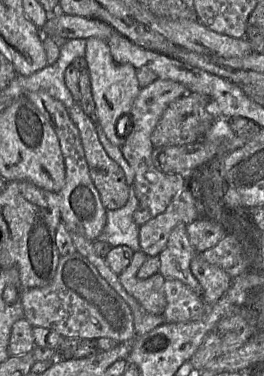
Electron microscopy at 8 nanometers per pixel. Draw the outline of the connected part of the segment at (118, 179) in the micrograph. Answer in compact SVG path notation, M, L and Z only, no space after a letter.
M79 103L68 109L69 117L77 126L83 145L91 179L106 210L125 206L130 186L122 168L111 159L99 141L96 124L83 111Z

